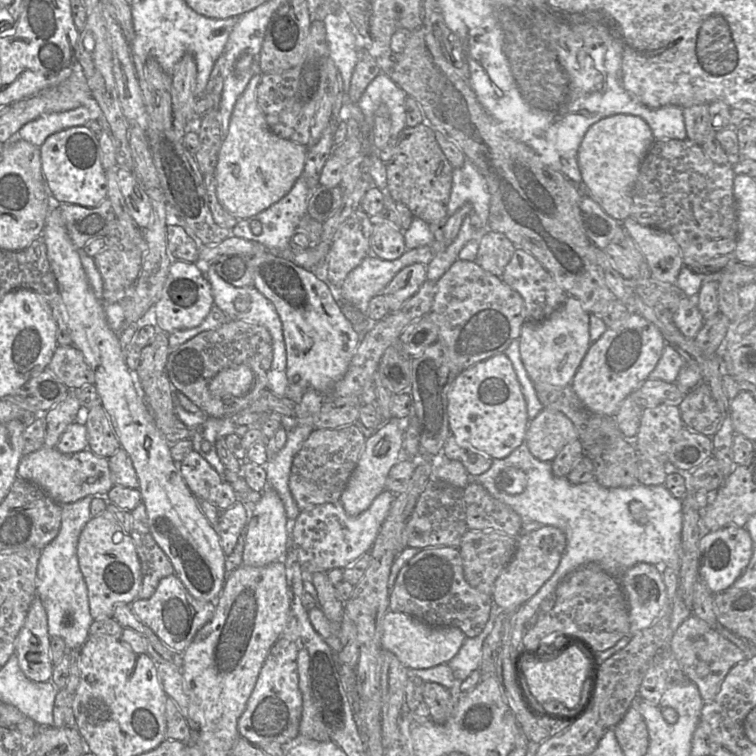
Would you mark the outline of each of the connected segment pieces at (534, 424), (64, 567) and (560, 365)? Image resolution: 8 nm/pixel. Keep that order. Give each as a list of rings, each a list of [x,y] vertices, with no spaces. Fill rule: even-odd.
[[[543,409],[529,421],[524,443],[540,461],[551,462],[568,443],[578,439],[572,421],[562,412]]]
[[[88,495],[76,502],[62,505],[61,525],[57,536],[42,550],[39,557],[36,573],[36,596],[40,599],[48,620],[48,633],[50,637],[61,637],[67,650],[80,649],[89,637],[89,627],[93,622],[90,614],[87,586],[79,568],[77,558],[77,543],[80,533],[86,523],[92,518],[90,504],[94,495]]]
[[[568,295],[565,302],[545,319],[526,322],[518,338],[520,355],[532,382],[555,386],[571,384],[592,341],[589,334],[589,316],[581,302]]]

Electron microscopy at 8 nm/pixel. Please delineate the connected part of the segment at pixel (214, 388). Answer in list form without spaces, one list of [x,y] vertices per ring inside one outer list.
[[[243,364],[222,370],[211,380],[209,391],[217,397],[243,396],[252,376],[251,369]]]

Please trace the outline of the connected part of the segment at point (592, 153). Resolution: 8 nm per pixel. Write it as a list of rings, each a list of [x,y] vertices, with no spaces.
[[[616,114],[594,123],[578,149],[582,186],[614,219],[622,222],[631,214],[632,193],[640,166],[655,138],[649,125],[639,116]]]

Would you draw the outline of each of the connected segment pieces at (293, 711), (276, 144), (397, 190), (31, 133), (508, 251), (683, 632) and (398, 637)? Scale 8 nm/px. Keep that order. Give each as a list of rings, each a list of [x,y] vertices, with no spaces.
[[[280,637],[271,647],[260,670],[255,687],[238,719],[239,737],[255,745],[287,743],[299,735],[302,695],[299,689],[296,642]]]
[[[262,74],[254,75],[244,92],[238,97],[231,114],[227,135],[219,151],[214,172],[216,196],[220,205],[237,219],[251,218],[283,198],[302,175],[307,147],[274,134],[257,103],[257,86]]]
[[[427,122],[406,126],[396,137],[393,155],[385,164],[387,190],[393,200],[406,205],[414,217],[443,226],[448,218],[447,205],[454,167],[441,150],[435,129]]]
[[[82,105],[73,110],[48,114],[28,122],[17,135],[18,138],[40,147],[50,135],[71,127],[85,126],[92,120],[96,120],[92,112]]]
[[[492,230],[486,232],[479,240],[474,261],[485,271],[501,277],[516,249],[514,244],[503,233]]]
[[[694,614],[678,627],[670,645],[682,671],[697,686],[704,702],[713,701],[729,671],[748,658],[742,650],[722,637],[714,627]]]
[[[389,610],[383,618],[382,647],[397,656],[407,668],[431,668],[448,662],[458,653],[467,636],[454,626],[432,626],[415,617]]]

